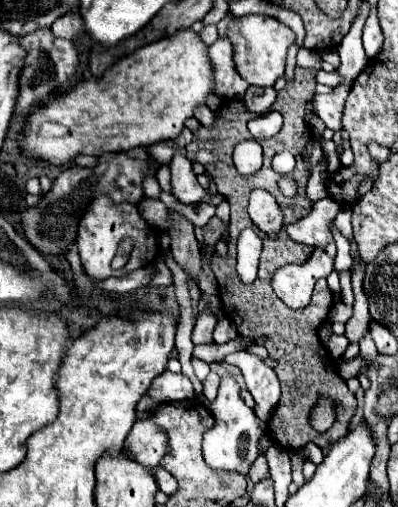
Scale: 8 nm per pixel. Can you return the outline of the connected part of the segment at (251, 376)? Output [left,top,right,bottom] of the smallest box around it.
[224,350,280,420]

